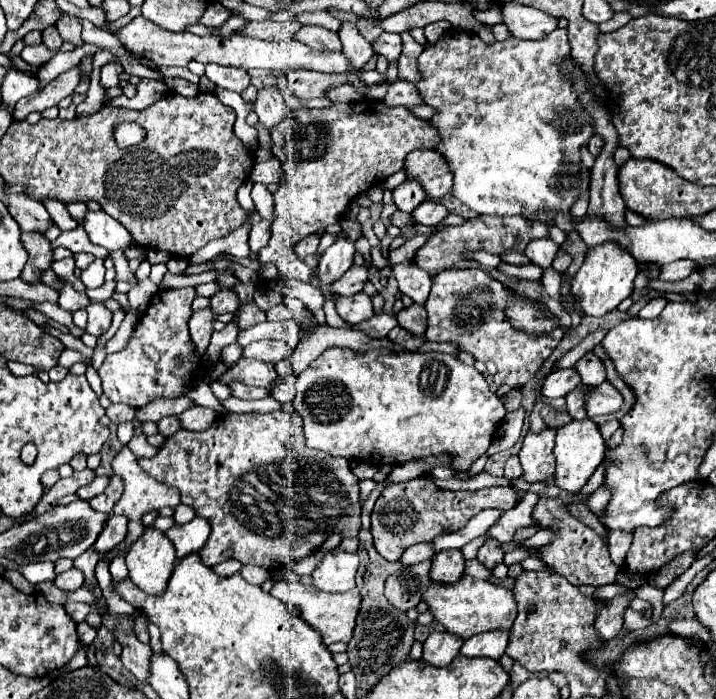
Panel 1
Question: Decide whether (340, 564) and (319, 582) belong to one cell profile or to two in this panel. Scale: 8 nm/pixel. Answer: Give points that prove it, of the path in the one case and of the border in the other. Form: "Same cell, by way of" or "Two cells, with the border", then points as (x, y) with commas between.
Same cell, by way of (344, 567)

